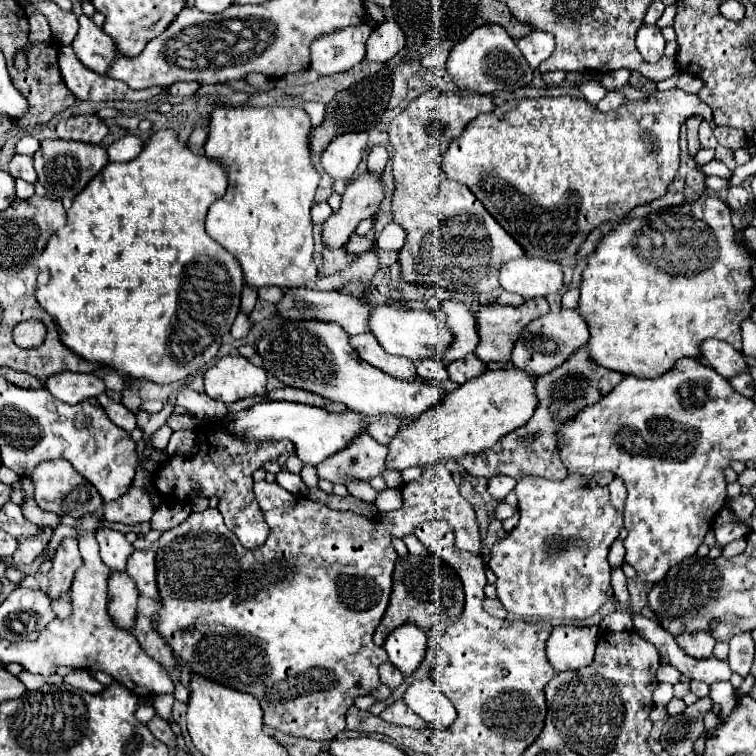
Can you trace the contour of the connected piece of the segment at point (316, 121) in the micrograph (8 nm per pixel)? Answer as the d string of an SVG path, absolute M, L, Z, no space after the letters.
M312 102L312 104L304 104L304 110L306 110L308 116L312 118L312 124L314 124L314 126L322 126L322 122L324 122L324 114L326 114L326 108L324 108L322 104L316 104L316 102Z

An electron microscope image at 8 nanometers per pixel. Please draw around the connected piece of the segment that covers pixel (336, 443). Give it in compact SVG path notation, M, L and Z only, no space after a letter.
M266 400L262 404L256 404L248 410L234 414L234 418L226 416L222 420L222 424L230 432L236 432L236 436L240 436L240 438L244 438L244 436L254 438L254 440L288 438L296 446L296 456L304 464L310 464L310 466L318 466L326 458L344 450L366 430L362 414L356 414L356 412L334 414L334 412L326 412L324 408L318 408L318 406L300 404L300 402L284 402L284 400Z

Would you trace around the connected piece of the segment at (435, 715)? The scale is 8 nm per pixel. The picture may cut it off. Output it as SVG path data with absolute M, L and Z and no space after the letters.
M432 678L412 682L404 694L404 702L424 722L433 722L433 729L446 729L456 718L452 702L440 692L438 684Z

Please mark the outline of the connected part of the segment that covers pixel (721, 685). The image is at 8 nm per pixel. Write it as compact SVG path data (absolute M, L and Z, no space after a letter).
M716 682L716 684L710 686L710 694L708 696L712 698L714 704L720 704L722 706L720 708L720 724L722 724L724 722L724 716L728 716L728 712L732 712L730 706L734 704L734 700L732 700L734 688L732 688L730 682Z

